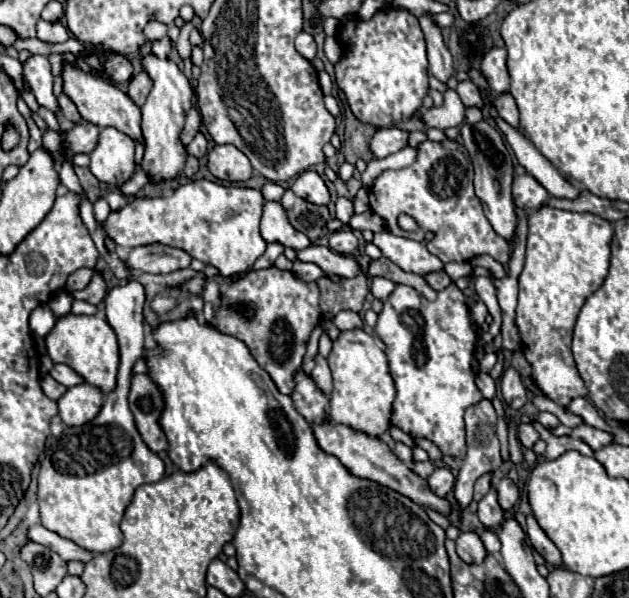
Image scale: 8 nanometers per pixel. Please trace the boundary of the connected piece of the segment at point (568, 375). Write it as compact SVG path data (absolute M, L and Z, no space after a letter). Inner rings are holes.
M547 204L531 212L527 224L527 258L519 276L515 326L521 336L525 360L533 368L537 388L559 406L569 406L573 398L587 396L587 388L573 362L571 334L583 302L607 276L613 228L611 222L595 214L557 210Z

